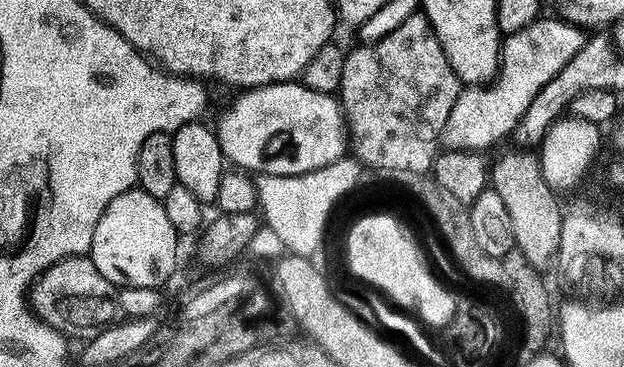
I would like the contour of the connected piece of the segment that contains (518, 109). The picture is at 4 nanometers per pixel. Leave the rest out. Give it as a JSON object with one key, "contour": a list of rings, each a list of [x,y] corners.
{"contour":[[[559,17],[538,18],[526,25],[526,29],[518,29],[518,33],[507,36],[502,43],[496,78],[487,85],[461,86],[458,101],[454,101],[454,109],[450,109],[450,117],[442,120],[441,144],[449,151],[484,153],[499,139],[507,140],[526,109],[530,109],[530,101],[538,97],[538,89],[542,89],[542,85],[546,85],[578,49],[582,49],[585,38],[581,28],[565,23]]]}

